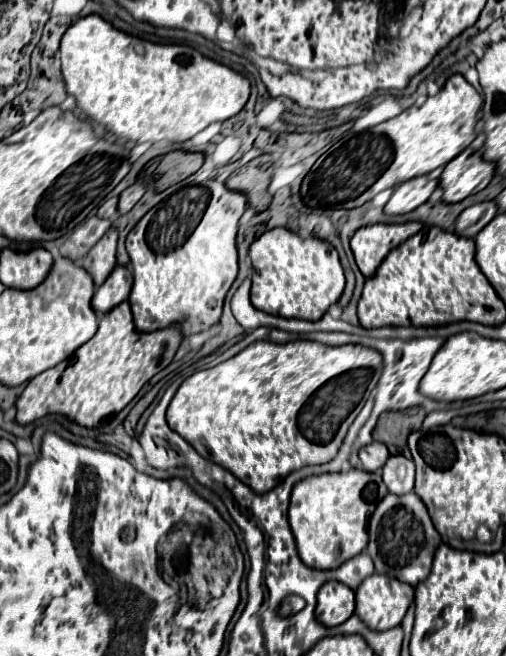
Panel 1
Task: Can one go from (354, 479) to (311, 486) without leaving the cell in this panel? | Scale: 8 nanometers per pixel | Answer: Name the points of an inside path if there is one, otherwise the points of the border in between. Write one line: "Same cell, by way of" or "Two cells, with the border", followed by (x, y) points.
Same cell, by way of (332, 481)

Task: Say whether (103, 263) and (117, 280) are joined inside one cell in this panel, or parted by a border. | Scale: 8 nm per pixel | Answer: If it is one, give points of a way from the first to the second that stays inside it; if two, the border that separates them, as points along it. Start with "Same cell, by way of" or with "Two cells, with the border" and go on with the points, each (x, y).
Two cells, with the border (97, 288), (100, 285), (102, 285), (102, 283), (108, 278), (108, 275), (110, 275), (112, 269), (114, 269), (114, 267), (116, 267), (117, 264)

